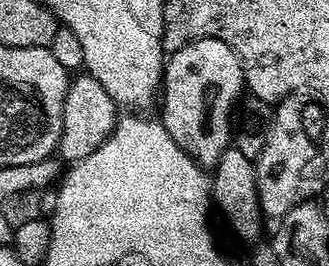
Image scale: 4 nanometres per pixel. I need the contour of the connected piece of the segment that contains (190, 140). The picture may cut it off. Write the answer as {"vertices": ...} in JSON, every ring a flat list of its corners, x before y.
{"vertices":[[199,37,189,45,171,50,164,66,158,117,178,147,194,151,197,165,215,167,222,151,229,148,234,114,241,104,240,96,245,93,244,69,238,55,218,39]]}

